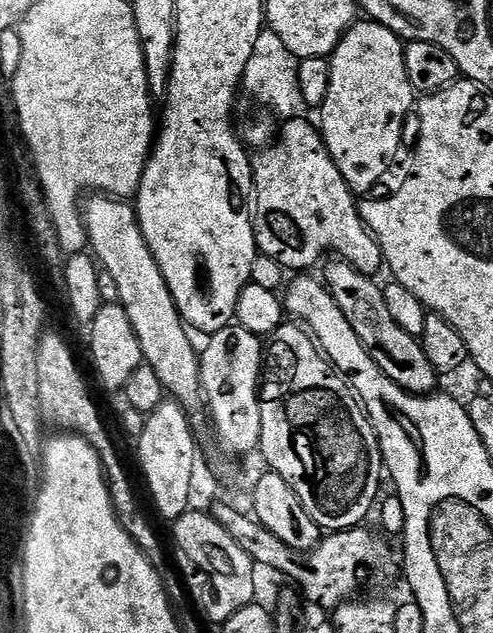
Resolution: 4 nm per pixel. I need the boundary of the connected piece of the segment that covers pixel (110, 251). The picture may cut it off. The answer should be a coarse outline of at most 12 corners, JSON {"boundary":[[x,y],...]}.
{"boundary":[[83,204],[91,254],[118,284],[144,363],[194,413],[200,355],[135,206]]}

